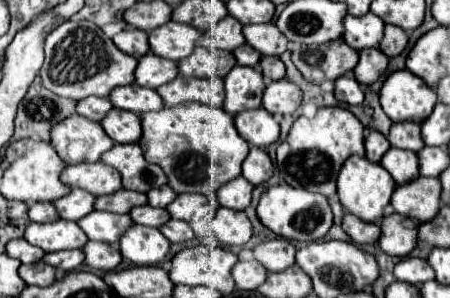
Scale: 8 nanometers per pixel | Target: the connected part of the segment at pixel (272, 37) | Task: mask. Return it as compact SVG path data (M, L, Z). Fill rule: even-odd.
M250 24L244 26L246 42L258 50L262 56L280 56L286 50L286 36L278 32L274 24Z

